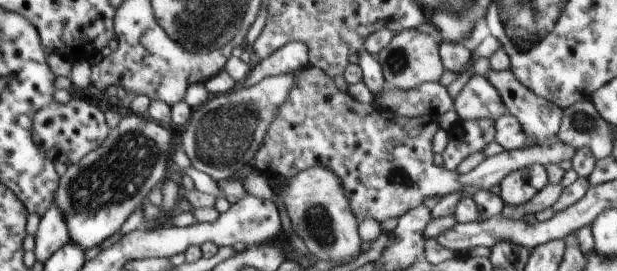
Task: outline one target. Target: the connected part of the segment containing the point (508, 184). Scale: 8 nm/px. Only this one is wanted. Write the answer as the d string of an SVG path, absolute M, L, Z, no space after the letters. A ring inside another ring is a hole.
M535 163L509 173L496 188L496 193L504 204L518 207L531 201L547 185L548 174L545 166Z

